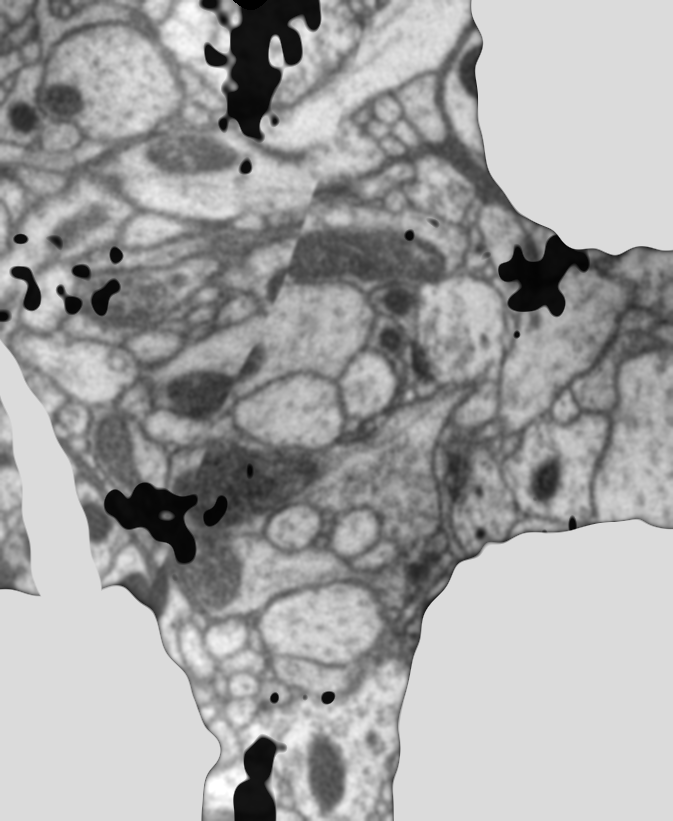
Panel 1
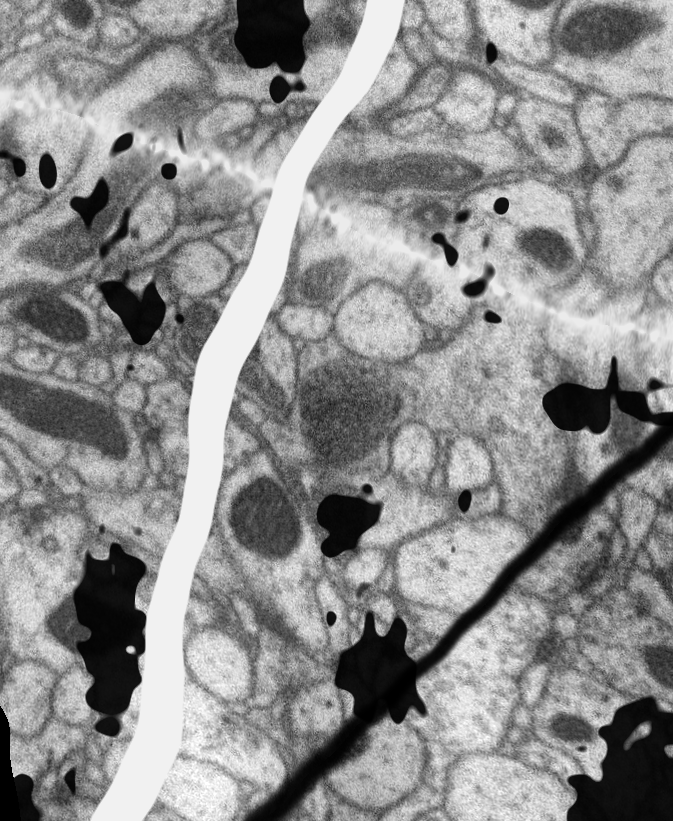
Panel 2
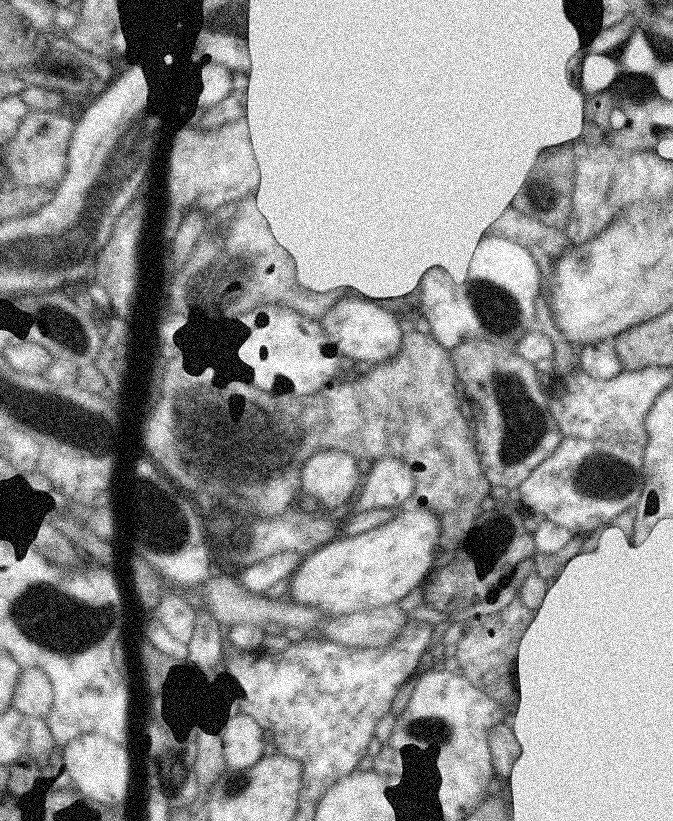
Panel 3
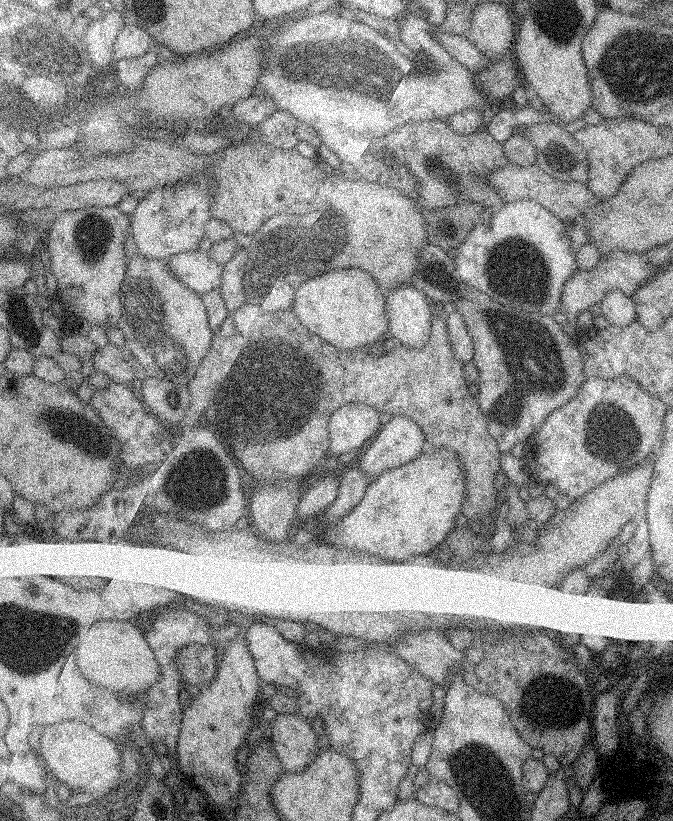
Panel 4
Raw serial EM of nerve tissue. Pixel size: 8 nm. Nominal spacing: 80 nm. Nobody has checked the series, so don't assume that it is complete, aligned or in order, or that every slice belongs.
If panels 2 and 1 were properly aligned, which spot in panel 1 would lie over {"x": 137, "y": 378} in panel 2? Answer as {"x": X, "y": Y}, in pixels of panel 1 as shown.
{"x": 7, "y": 502}

